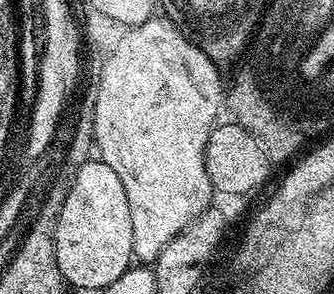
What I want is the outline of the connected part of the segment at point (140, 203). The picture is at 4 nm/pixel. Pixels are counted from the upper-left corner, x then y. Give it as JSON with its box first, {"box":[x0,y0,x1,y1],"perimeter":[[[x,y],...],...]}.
{"box":[93,17,225,264],"perimeter":[[[152,17],[143,23],[138,23],[136,27],[127,29],[122,43],[119,43],[119,51],[115,51],[115,56],[111,56],[111,61],[107,63],[105,68],[97,71],[99,88],[93,94],[96,111],[94,146],[97,148],[97,155],[99,153],[98,158],[101,162],[109,165],[109,169],[113,169],[113,173],[117,173],[121,185],[125,185],[125,197],[129,197],[129,217],[133,217],[134,258],[140,264],[154,264],[155,259],[161,253],[161,249],[165,245],[169,245],[169,241],[173,241],[173,237],[182,233],[202,211],[212,206],[213,188],[207,176],[203,154],[211,136],[211,128],[216,126],[217,120],[220,118],[220,116],[218,117],[219,107],[221,111],[225,103],[225,83],[219,80],[219,71],[220,68],[217,64],[197,44],[192,43],[189,38],[184,36],[167,17],[162,17],[162,19]]]}

